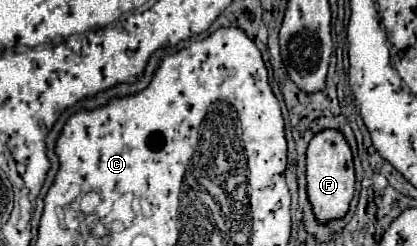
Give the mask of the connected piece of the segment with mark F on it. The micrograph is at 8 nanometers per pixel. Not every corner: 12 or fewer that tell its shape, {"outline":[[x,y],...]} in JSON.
{"outline":[[340,132],[306,152],[308,200],[320,224],[346,216],[354,162]]}

